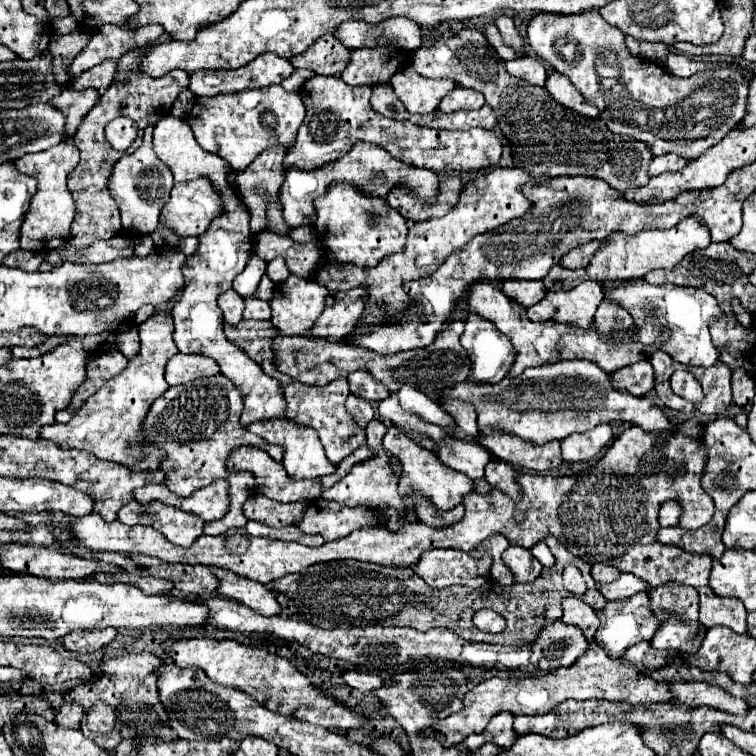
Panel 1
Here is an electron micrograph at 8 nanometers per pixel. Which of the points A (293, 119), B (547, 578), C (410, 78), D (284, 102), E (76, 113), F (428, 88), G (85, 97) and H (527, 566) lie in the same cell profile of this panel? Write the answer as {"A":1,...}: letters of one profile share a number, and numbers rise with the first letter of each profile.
{"A":1,"B":2,"C":3,"D":1,"E":4,"F":3,"G":4,"H":5}

